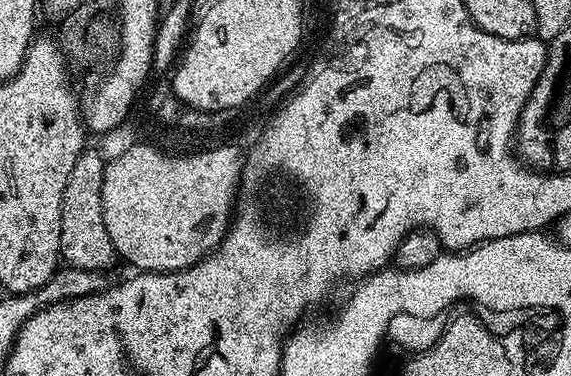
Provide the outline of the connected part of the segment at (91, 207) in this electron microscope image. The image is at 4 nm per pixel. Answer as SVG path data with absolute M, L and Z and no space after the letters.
M83 148L76 159L68 183L64 187L62 200L62 222L60 223L60 257L67 266L88 271L106 271L116 261L112 240L104 225L104 211L101 210L101 184L107 162L97 148Z

